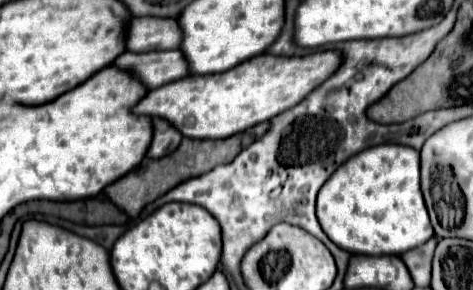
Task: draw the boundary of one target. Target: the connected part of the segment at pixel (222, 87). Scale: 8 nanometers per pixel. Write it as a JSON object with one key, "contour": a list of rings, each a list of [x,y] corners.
{"contour":[[[318,51],[304,57],[274,57],[264,53],[226,73],[182,77],[152,89],[132,107],[132,113],[166,119],[188,139],[226,139],[294,107],[304,95],[328,79],[338,65],[340,57],[334,51]]]}

